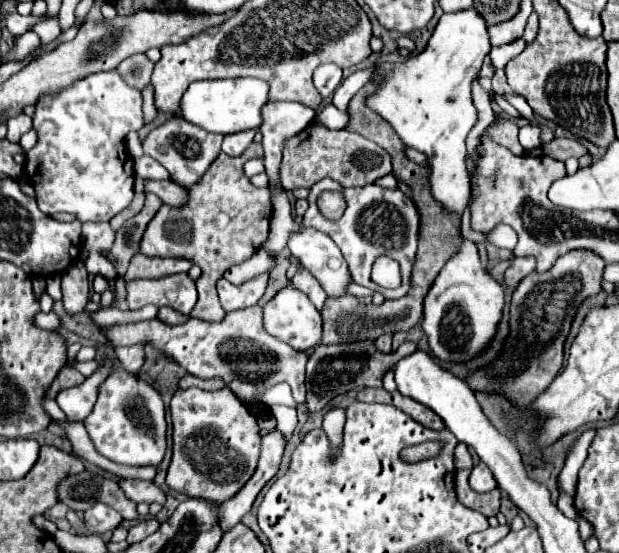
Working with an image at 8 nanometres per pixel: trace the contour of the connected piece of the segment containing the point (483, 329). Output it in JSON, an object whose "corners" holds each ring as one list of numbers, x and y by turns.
{"corners":[[460,233,460,243,458,243,458,251,446,261,446,265,442,267,442,271,438,273,438,277,434,279,426,299,424,299,424,319,422,319,422,331,428,337,430,349,432,353,442,359,442,361,464,361,470,359,474,355,478,355,488,341,492,339,496,325,502,317,502,307,504,307,504,287,500,283,496,283,480,265,480,253,476,243,472,243,470,239,466,239]]}

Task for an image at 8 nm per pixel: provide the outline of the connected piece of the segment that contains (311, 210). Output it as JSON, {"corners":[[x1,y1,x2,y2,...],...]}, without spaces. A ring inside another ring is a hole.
{"corners":[[322,179,316,185,312,185,310,195,308,195,308,211,304,213,302,227,314,227,314,229,330,235,330,239,344,253,350,273,358,285,380,291,386,299,398,299,398,297,406,295,408,285,410,285,410,269,412,269,412,263,416,257,416,243,418,243,418,211,414,209,414,203,398,189,392,191,392,189,384,189,378,185,366,185,360,189,358,187,344,189,348,207,338,223,328,223,324,217,320,217,320,211,316,207,316,197,320,195,320,191,324,187,340,187,340,185,332,179],[380,255,388,255,400,263,400,269,402,269,402,285,400,287,382,289,370,279,370,267,372,267,374,259]]}

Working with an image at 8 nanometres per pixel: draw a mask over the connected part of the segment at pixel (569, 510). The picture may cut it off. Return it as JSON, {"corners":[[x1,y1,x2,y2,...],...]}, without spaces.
{"corners":[[560,493,558,509,560,509,564,515,572,517,572,519,576,519,576,517,578,517,578,513,576,513,576,509,574,509,574,499,572,499,572,497,568,497,566,493]]}

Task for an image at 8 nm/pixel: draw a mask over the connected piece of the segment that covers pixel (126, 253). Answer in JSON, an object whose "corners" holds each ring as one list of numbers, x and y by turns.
{"corners":[[146,193,146,203,144,203,142,211,138,215,130,217,122,225,122,229,116,231,114,245,108,251,104,251,104,257,114,265,118,277,122,277,128,271,130,259,140,253,142,235,144,235,148,223,152,221,152,217,156,215,156,211,160,209,160,205,162,205,160,197,156,197,154,193]]}

